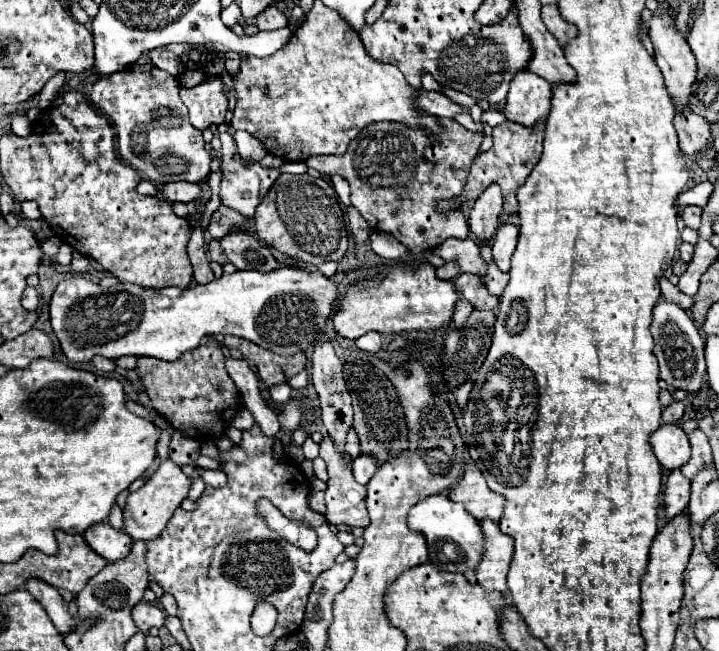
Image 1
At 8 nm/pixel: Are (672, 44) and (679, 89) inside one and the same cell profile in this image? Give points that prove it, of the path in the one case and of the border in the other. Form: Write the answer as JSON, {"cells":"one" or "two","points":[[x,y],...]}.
{"cells":"one","points":[[675,75]]}

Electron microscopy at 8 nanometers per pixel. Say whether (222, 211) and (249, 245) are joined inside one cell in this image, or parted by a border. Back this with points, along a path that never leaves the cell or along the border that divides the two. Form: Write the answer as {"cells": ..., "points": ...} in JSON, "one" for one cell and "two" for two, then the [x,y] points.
{"cells":"two","points":[[216,239],[222,238],[225,234],[228,234],[232,229],[245,229],[248,231],[252,229]]}

